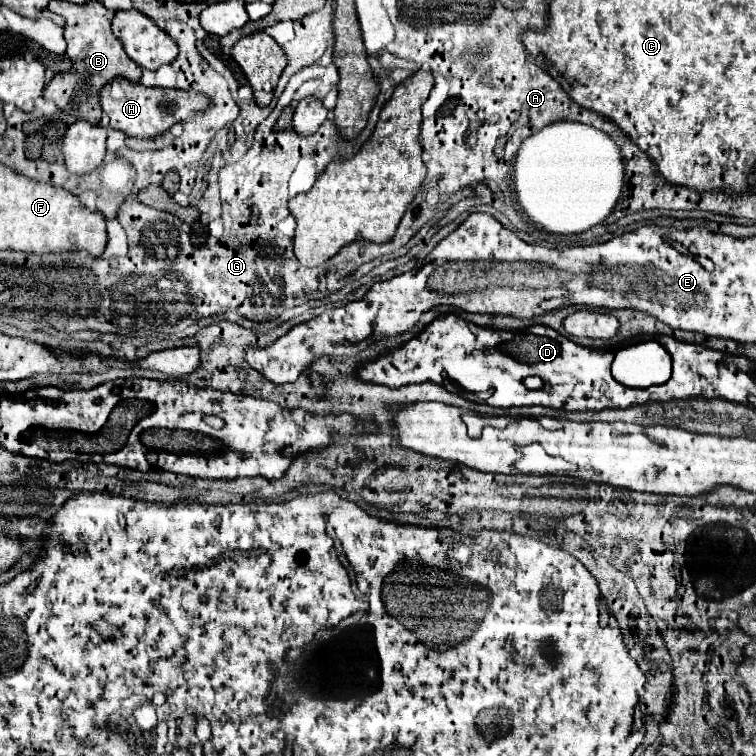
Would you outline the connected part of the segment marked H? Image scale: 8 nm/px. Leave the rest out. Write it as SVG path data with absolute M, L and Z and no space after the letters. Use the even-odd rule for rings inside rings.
M123 78L107 84L101 90L101 106L109 116L109 126L125 132L133 138L153 138L163 134L175 122L191 118L195 112L203 112L209 106L207 96L197 92L173 90L173 88L145 88L143 84L131 84Z

